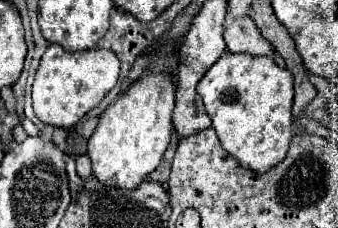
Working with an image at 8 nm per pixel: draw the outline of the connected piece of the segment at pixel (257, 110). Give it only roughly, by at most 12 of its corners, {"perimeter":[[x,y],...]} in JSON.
{"perimeter":[[226,51],[200,79],[222,147],[264,173],[292,139],[292,75]]}

